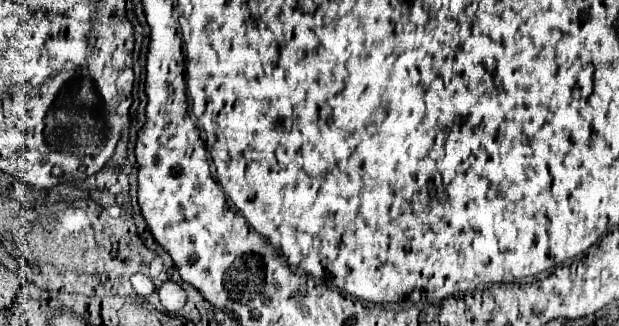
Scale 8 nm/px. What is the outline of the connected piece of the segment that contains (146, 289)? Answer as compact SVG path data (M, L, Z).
M134 274L134 276L132 276L132 286L134 286L134 290L136 290L138 294L142 294L142 296L150 296L150 294L154 292L152 280L150 280L148 276L144 276L144 274Z

